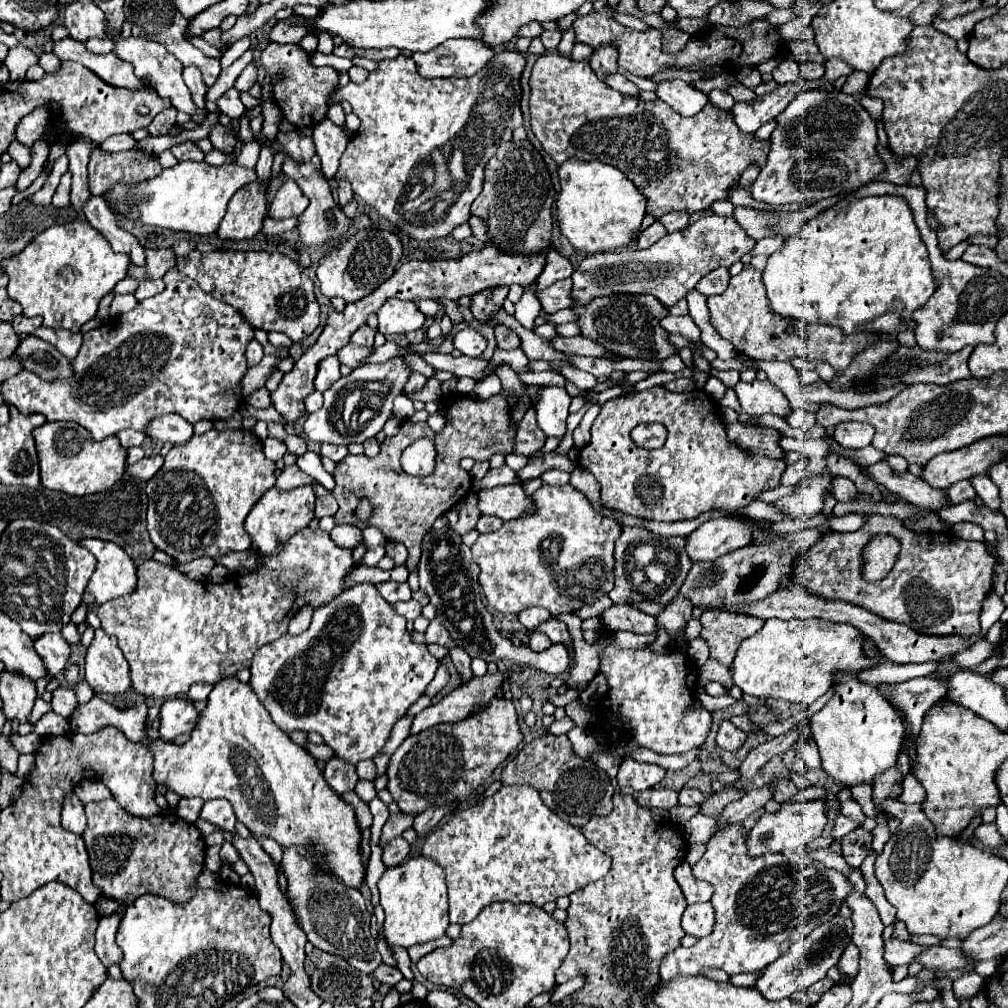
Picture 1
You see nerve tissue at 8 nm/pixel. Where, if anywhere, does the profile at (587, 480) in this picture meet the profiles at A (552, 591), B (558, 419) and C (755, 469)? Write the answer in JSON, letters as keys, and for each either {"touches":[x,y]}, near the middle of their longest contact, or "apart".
{"A":{"touches":[586,498]},"B":"apart","C":{"touches":[594,478]}}

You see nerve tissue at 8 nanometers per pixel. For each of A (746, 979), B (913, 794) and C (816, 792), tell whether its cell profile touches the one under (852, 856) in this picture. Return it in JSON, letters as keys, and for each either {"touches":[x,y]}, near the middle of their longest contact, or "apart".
{"A":"apart","B":"apart","C":"apart"}

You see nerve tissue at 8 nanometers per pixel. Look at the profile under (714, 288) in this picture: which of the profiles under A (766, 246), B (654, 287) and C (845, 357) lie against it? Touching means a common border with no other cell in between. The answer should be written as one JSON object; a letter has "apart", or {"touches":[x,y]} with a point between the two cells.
{"A":"apart","B":{"touches":[708,274]},"C":{"touches":[723,292]}}

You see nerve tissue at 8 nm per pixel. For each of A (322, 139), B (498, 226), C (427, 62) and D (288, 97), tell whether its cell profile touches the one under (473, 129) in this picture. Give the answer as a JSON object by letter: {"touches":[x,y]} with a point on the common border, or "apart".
{"A":{"touches":[340,157]},"B":{"touches":[483,174]},"C":{"touches":[451,76]},"D":{"touches":[331,94]}}

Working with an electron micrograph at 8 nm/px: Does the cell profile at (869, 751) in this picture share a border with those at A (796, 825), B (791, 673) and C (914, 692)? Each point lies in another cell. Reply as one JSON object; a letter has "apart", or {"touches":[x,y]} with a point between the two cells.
{"A":"apart","B":{"touches":[843,674]},"C":{"touches":[896,710]}}

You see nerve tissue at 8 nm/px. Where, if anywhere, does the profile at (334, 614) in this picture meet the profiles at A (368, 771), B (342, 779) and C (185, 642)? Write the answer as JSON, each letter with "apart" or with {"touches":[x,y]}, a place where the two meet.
{"A":{"touches":[363,760]},"B":{"touches":[345,760]},"C":{"touches":[264,645]}}

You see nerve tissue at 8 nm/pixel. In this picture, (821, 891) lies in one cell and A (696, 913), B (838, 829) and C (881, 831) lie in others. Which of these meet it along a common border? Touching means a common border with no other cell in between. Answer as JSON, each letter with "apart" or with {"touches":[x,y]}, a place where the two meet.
{"A":{"touches":[714,920]},"B":"apart","C":"apart"}

